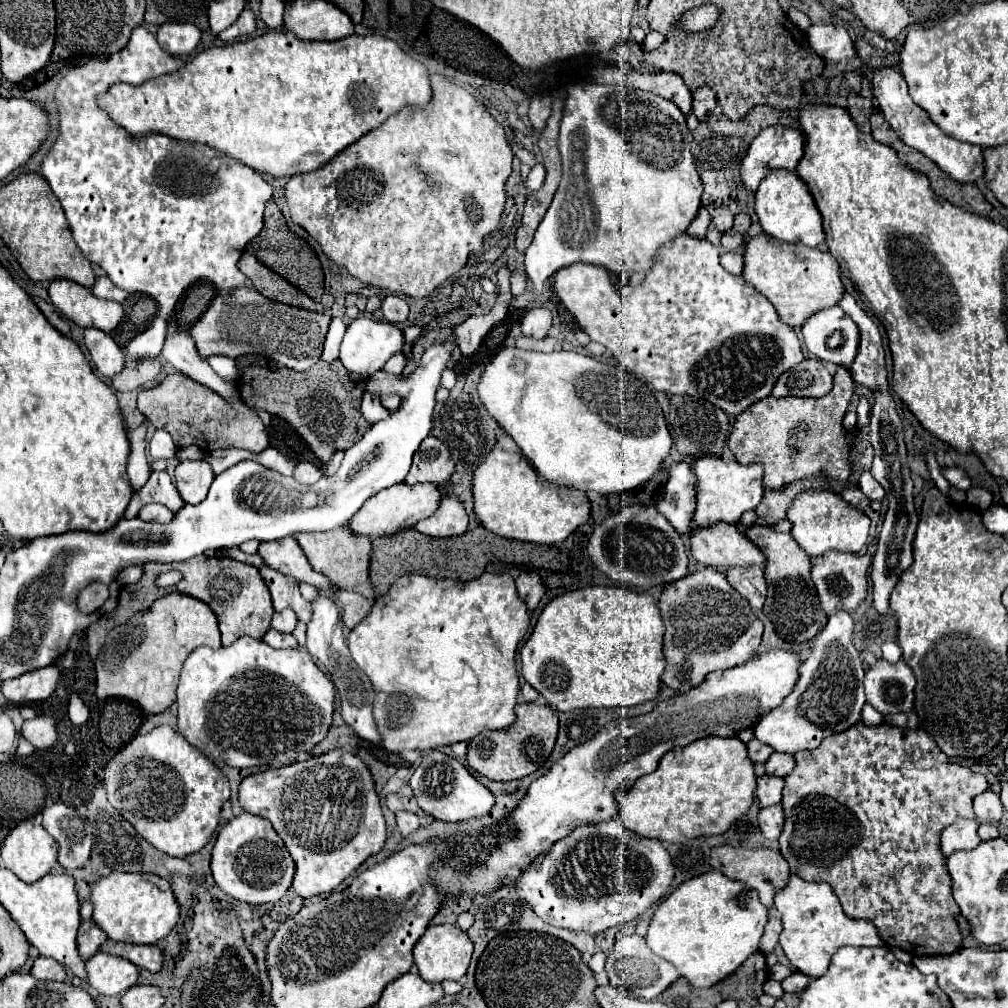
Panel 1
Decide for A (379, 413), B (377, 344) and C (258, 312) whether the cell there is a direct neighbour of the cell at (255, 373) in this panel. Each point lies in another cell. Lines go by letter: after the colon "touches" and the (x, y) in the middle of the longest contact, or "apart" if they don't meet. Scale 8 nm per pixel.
A: touches (360, 410)
B: touches (349, 371)
C: touches (299, 370)

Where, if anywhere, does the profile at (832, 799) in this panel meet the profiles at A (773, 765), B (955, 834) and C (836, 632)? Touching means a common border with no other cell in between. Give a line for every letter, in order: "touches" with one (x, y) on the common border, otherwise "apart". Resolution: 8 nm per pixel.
A: touches (793, 767)
B: touches (946, 827)
C: touches (827, 736)

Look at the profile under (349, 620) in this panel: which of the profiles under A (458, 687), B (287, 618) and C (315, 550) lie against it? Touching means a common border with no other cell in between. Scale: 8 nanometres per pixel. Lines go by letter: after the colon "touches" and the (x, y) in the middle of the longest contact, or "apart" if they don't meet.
A: touches (362, 618)
B: apart
C: touches (354, 592)

